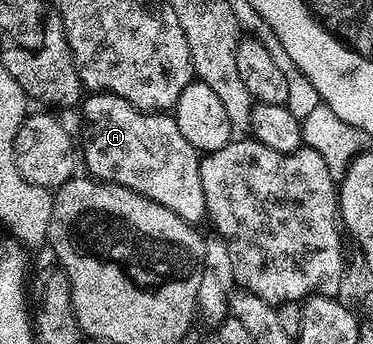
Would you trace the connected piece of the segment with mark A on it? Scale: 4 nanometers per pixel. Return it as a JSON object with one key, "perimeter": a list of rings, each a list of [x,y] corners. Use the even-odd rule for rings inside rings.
{"perimeter":[[[90,93],[89,96],[81,102],[80,110],[82,109],[82,121],[86,124],[86,142],[82,145],[82,155],[80,157],[86,160],[85,172],[89,176],[99,180],[107,181],[113,185],[120,187],[128,187],[132,191],[136,191],[140,195],[144,195],[148,199],[155,201],[160,207],[168,207],[168,211],[172,211],[176,215],[180,215],[180,219],[184,219],[188,224],[197,226],[198,220],[203,220],[206,217],[206,196],[204,195],[204,187],[200,183],[200,154],[197,149],[192,147],[192,143],[188,143],[188,139],[184,139],[184,135],[180,135],[178,124],[174,122],[173,116],[167,115],[162,111],[143,111],[138,109],[132,103],[128,103],[124,99],[120,99],[111,93]]]}

